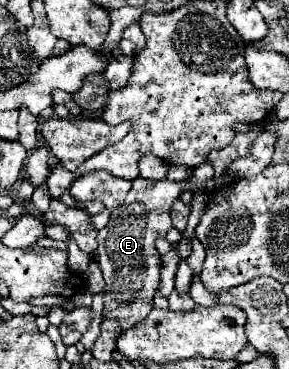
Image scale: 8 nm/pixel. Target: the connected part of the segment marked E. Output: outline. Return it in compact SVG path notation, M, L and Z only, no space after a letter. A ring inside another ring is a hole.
M138 176L136 180L132 180L132 188L124 204L118 208L118 214L110 214L108 224L102 230L98 230L96 254L102 276L106 280L104 318L118 320L120 330L136 326L152 310L152 298L160 282L160 268L162 268L154 240L166 236L166 232L170 230L172 226L170 208L184 190L188 190L186 180L182 182L166 180L166 184L158 184Z

